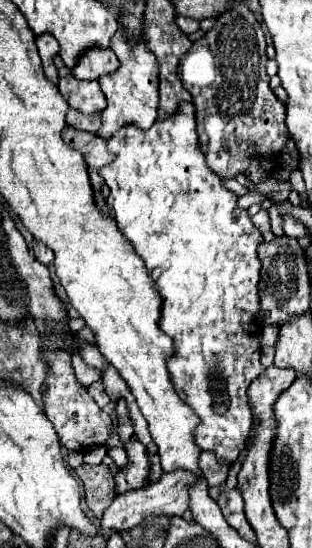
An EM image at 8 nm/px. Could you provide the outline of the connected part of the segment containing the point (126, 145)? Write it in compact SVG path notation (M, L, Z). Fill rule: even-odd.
M182 103L176 115L166 121L156 121L148 131L132 125L122 127L108 141L108 151L116 157L98 173L110 187L106 203L112 209L114 221L132 243L146 269L162 269L154 283L162 297L158 325L174 341L174 355L166 361L174 389L200 419L194 429L194 441L202 451L212 451L218 463L234 465L246 447L252 427L246 391L252 379L264 371L260 363L262 327L258 323L260 259L256 255L262 235L250 221L248 211L236 205L238 197L224 189L220 177L206 167L204 153L196 139L192 103Z

